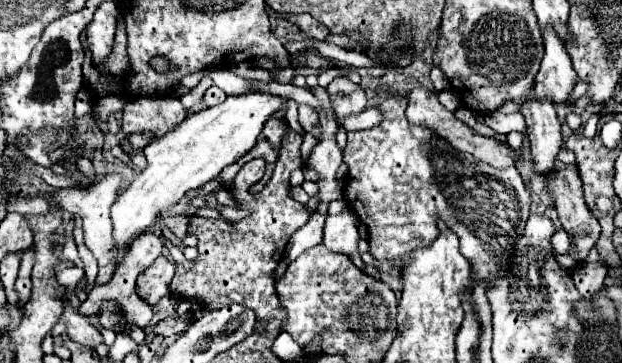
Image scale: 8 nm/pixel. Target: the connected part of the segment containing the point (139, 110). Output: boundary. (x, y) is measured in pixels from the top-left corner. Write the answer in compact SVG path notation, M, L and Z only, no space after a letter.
M139 98L139 102L127 102L123 108L121 130L131 136L137 132L153 132L155 138L169 134L187 118L187 110L179 98Z

